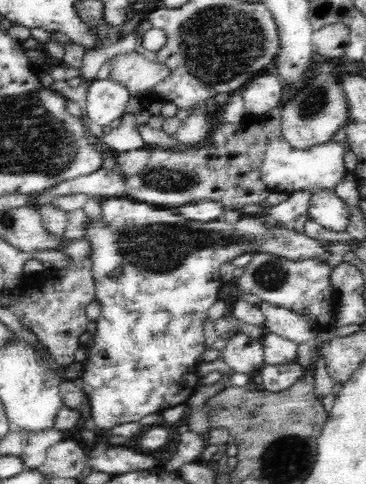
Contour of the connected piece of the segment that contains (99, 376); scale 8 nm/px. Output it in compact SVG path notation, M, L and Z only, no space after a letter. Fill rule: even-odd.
M129 198L103 199L103 219L89 219L89 229L84 237L93 247L93 277L95 280L95 300L100 303L101 315L96 320L93 345L87 350L83 362L80 386L85 390L92 418L99 431L109 431L124 423L138 422L151 413L163 412L169 407L186 403L191 392L197 389L197 367L199 357L205 351L203 325L207 321L207 311L219 300L223 281L219 267L229 263L243 253L272 253L277 257L287 257L291 261L298 258L319 258L327 263L329 248L323 240L313 239L291 225L269 224L263 216L242 214L232 224L225 219L215 221L193 221L179 216L174 209L151 207L144 202L134 202ZM115 267L123 269L119 279L107 277Z

